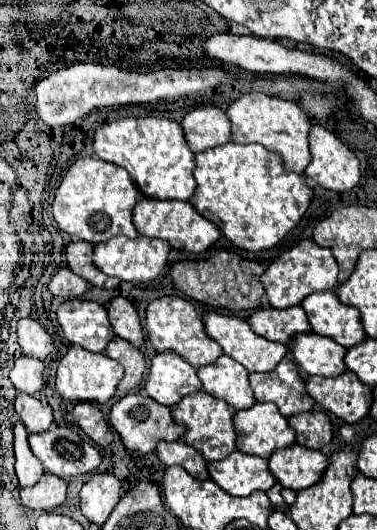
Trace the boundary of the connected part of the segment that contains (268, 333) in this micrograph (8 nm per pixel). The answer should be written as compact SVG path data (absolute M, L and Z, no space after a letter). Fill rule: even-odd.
M291 306L287 310L261 308L255 314L251 314L249 324L257 334L285 346L291 344L295 334L311 332L309 320L301 306Z

